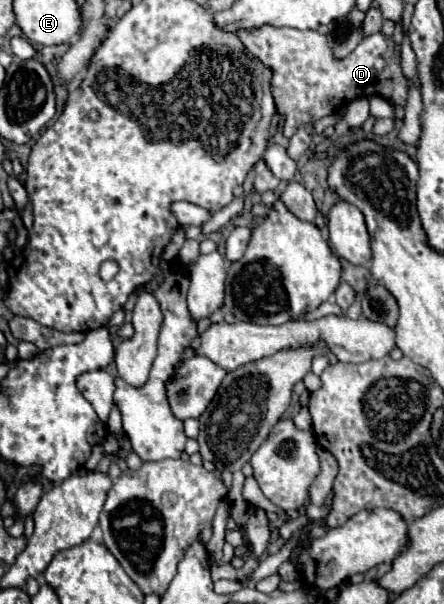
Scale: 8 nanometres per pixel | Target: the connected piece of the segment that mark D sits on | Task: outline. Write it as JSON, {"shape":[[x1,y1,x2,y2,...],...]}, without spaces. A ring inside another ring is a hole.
{"shape":[[260,27,256,35,240,31,238,39,242,41,246,53,250,53,272,71,270,93,274,97,276,111,284,117,282,135,288,139,302,125,314,123,328,115,336,115,352,99,358,97,378,95,388,99,392,105,406,107,408,89,410,85,416,85,416,79,404,77,396,43,382,31,364,37,362,43,344,59,336,59,326,41,326,35,312,29,300,31,288,27]]}

